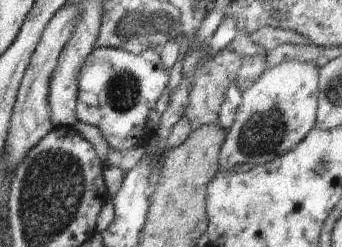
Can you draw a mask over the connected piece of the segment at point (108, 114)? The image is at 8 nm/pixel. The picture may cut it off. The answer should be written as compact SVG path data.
M95 46L86 57L79 74L78 104L75 110L77 120L96 126L104 136L104 140L108 142L109 148L114 151L144 147L153 134L146 126L148 113L167 87L169 72L154 49L135 55L122 49Z

